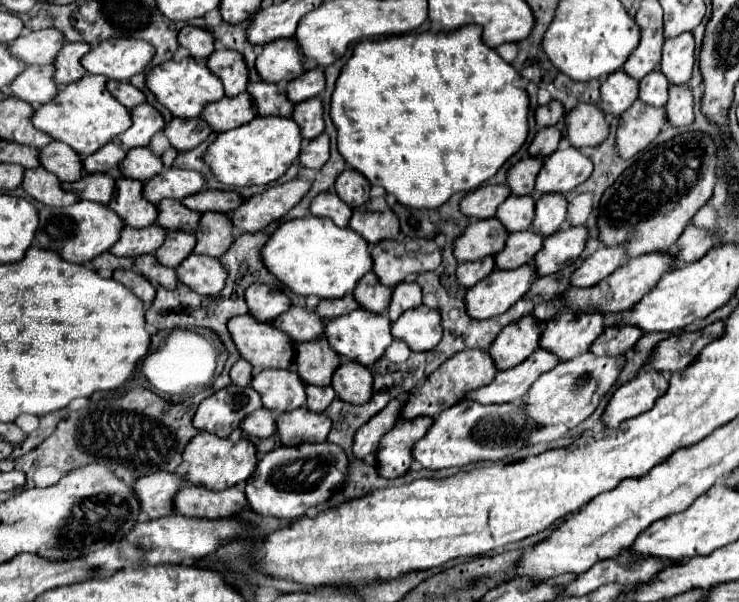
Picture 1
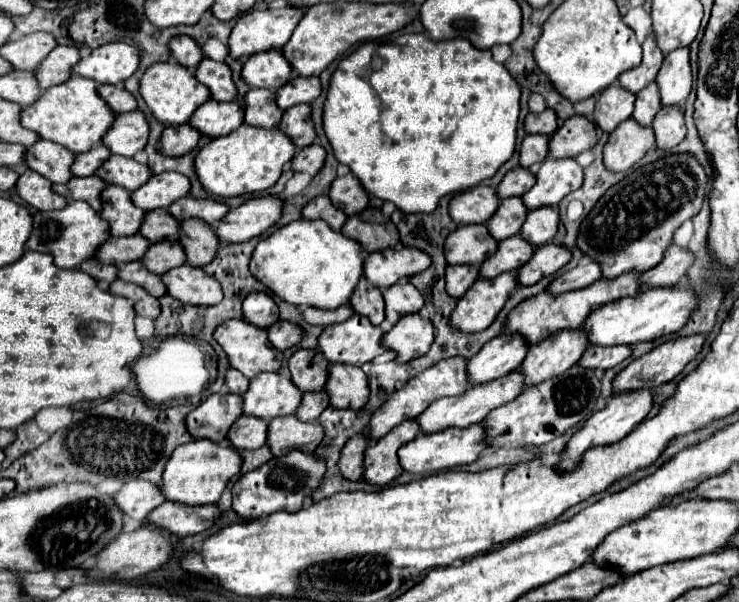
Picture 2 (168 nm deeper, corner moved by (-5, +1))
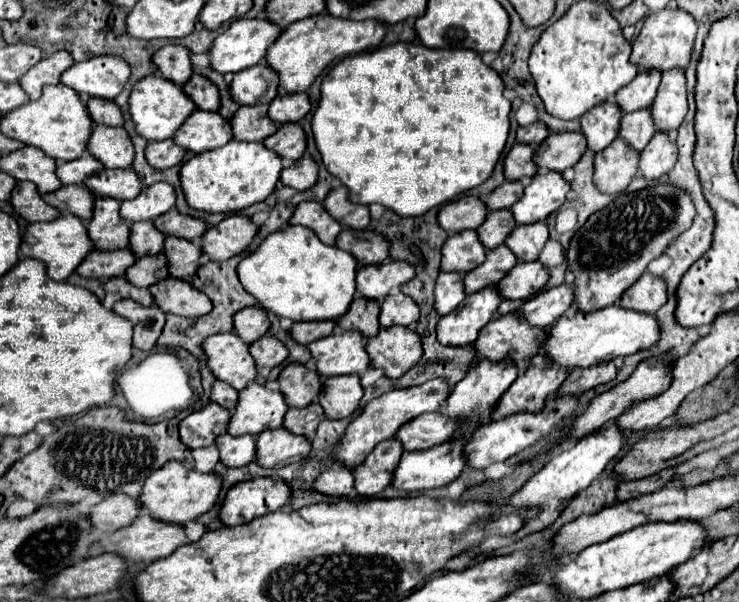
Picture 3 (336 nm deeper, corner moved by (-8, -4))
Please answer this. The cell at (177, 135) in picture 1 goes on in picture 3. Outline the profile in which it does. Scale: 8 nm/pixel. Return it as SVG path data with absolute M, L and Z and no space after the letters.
M163 140L163 142L151 142L147 146L145 158L153 168L165 170L165 168L181 164L185 154L187 154L187 150L177 146L173 140Z

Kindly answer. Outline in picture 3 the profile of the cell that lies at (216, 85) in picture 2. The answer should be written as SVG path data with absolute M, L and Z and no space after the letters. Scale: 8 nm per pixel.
M193 74L189 78L189 82L185 84L185 92L195 100L197 108L201 108L201 110L217 112L221 108L219 88L209 78L205 78L201 74Z

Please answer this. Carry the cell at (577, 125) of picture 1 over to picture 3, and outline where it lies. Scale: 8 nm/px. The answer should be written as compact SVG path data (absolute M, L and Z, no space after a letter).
M559 132L551 134L537 150L535 162L539 168L563 172L579 162L587 150L587 140L581 132Z

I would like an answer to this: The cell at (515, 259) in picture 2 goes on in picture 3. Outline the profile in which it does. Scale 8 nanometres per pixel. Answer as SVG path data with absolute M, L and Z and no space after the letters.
M505 244L489 250L487 260L479 268L473 268L471 272L467 272L465 276L467 294L477 292L479 288L485 288L487 284L499 284L503 276L511 268L515 268L515 264L517 264L517 256Z

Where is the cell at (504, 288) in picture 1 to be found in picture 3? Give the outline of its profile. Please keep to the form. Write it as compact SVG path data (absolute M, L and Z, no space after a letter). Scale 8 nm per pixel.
M487 286L467 296L467 300L455 312L441 316L437 324L437 340L445 346L473 344L481 328L491 322L501 304L497 286Z

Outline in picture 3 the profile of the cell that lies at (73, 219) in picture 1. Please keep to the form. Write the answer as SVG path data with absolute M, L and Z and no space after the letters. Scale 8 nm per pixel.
M61 214L57 220L51 220L51 222L29 224L21 242L23 256L43 260L47 264L47 276L57 282L67 280L69 274L75 272L75 268L85 260L85 256L91 250L93 250L93 244L91 244L91 238L87 236L85 222L71 214Z

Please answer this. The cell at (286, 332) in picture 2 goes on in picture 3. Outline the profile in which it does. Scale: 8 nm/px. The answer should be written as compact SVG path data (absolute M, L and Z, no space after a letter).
M265 334L263 338L259 338L257 342L251 344L251 356L255 358L259 368L275 368L277 364L285 362L289 356L287 346L275 338L273 334Z

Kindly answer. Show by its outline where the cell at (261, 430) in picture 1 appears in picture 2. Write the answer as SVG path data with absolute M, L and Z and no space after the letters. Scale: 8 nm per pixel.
M240 417L230 427L226 439L234 449L260 449L266 445L266 423L256 417Z

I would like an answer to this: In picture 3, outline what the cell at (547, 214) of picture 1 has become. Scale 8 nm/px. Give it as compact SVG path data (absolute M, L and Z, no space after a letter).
M545 222L535 224L523 224L517 226L511 236L505 240L505 244L515 252L515 256L521 262L537 260L545 242L549 240L549 228Z

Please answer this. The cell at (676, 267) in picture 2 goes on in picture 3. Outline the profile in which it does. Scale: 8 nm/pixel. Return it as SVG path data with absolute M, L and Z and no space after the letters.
M647 272L623 292L621 302L625 308L635 308L639 312L657 312L667 302L667 282Z

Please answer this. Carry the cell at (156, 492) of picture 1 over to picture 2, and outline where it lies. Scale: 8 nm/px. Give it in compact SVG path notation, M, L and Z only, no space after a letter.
M136 479L124 483L122 489L112 495L112 499L116 499L124 515L142 521L154 507L158 507L164 501L164 495L158 485Z

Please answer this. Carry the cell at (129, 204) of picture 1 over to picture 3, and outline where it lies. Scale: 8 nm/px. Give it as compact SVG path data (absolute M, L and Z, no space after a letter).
M95 198L93 218L87 224L97 250L117 250L129 246L129 222L119 214L121 202L115 198Z

